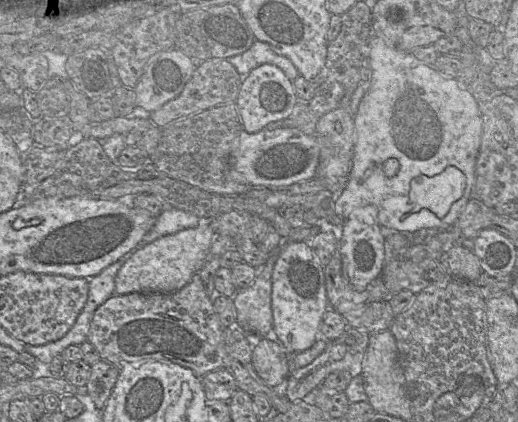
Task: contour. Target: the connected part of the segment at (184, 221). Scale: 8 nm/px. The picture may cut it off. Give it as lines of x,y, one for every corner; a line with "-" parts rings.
169,207
158,216
153,227
138,244
138,248
162,236
174,234
187,228
194,228
198,225
199,220
199,217
190,212

